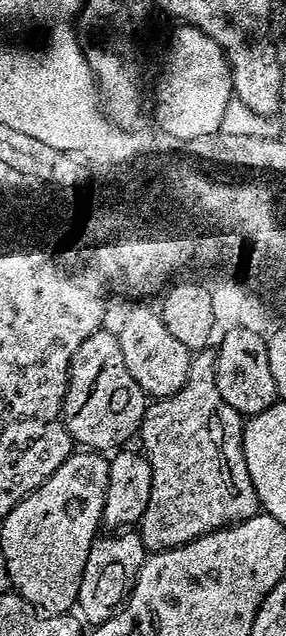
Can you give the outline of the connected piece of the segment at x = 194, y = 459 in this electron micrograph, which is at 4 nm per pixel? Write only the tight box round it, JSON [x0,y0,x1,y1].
[140,349,259,552]

